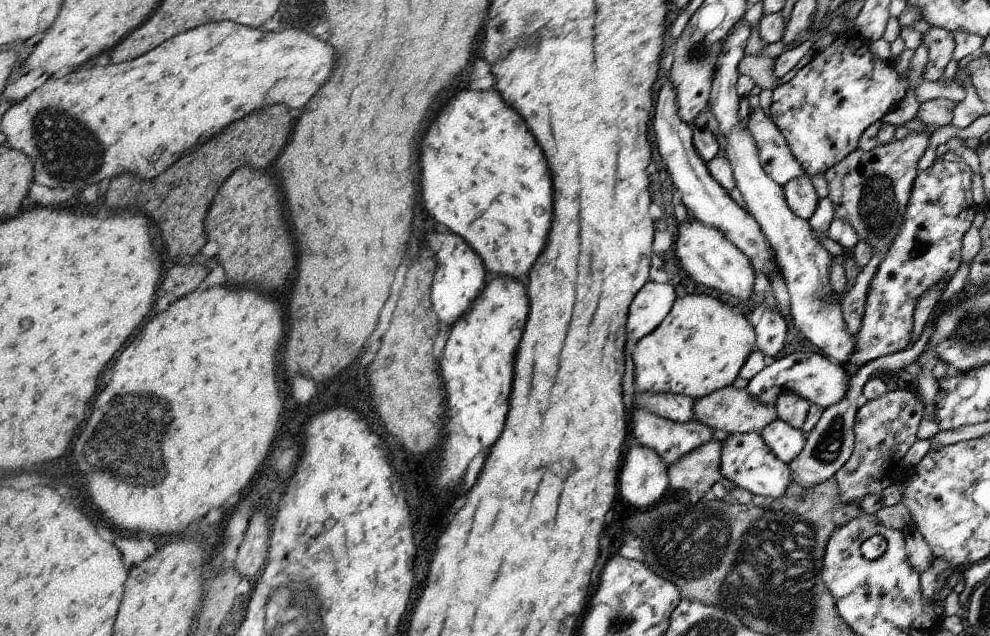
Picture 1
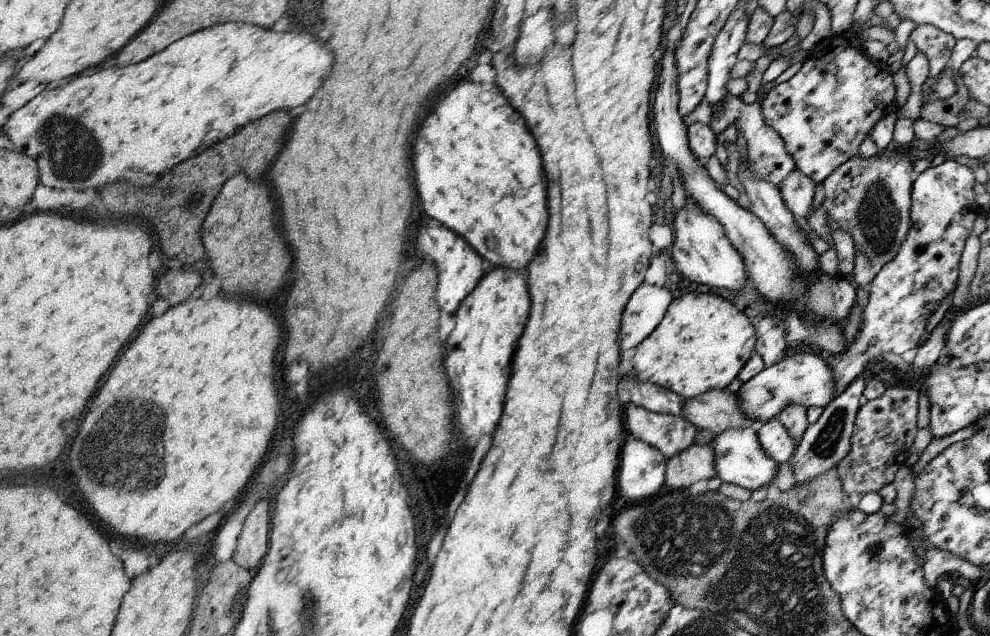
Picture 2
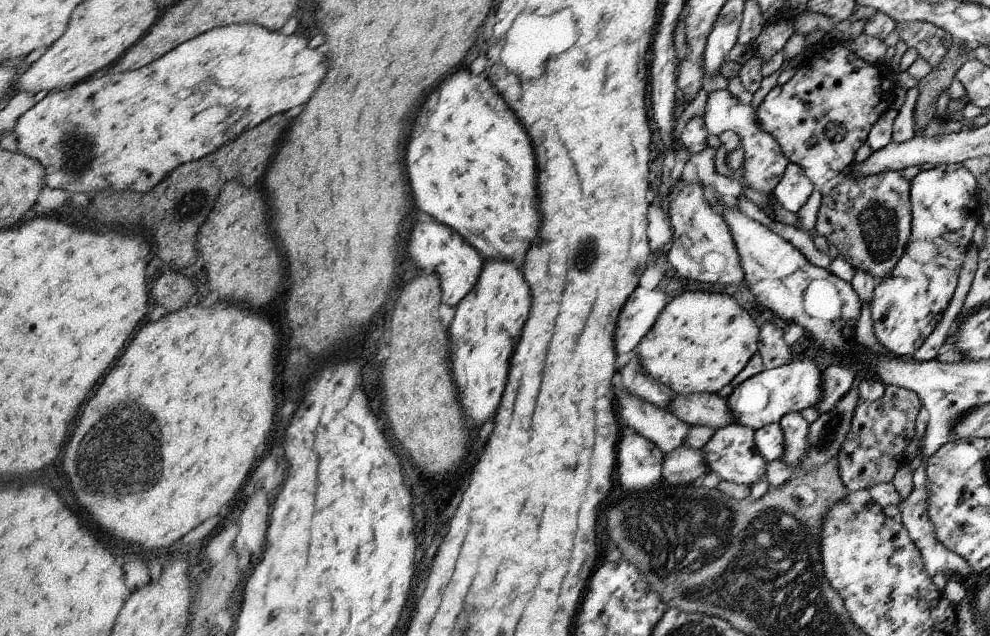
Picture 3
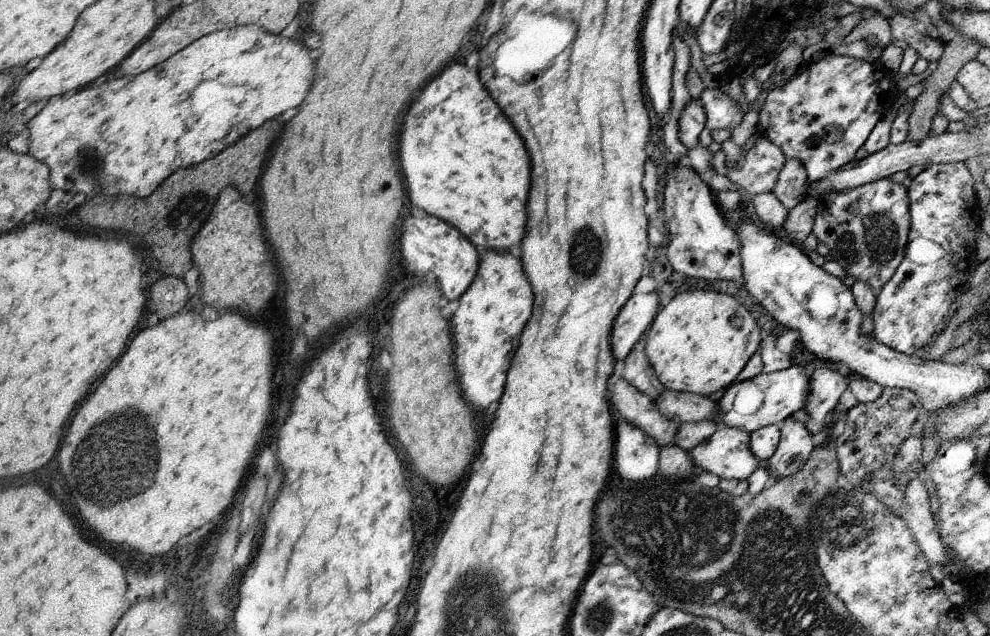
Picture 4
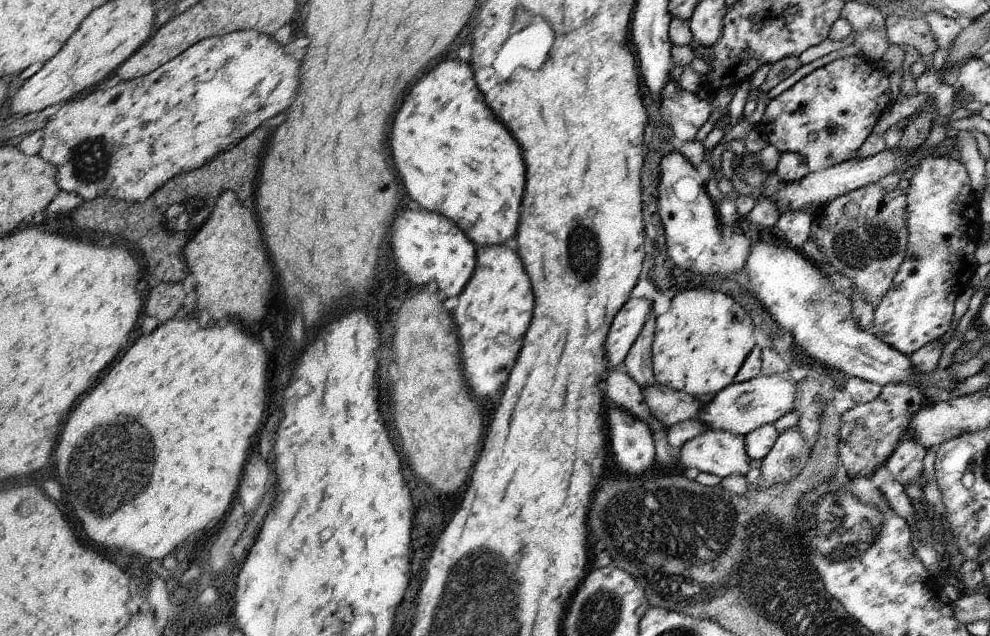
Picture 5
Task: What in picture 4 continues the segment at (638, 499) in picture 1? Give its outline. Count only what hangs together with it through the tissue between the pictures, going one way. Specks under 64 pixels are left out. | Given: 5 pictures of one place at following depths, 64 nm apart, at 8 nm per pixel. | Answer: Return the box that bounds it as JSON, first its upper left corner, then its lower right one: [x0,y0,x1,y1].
[615,422,659,482]

